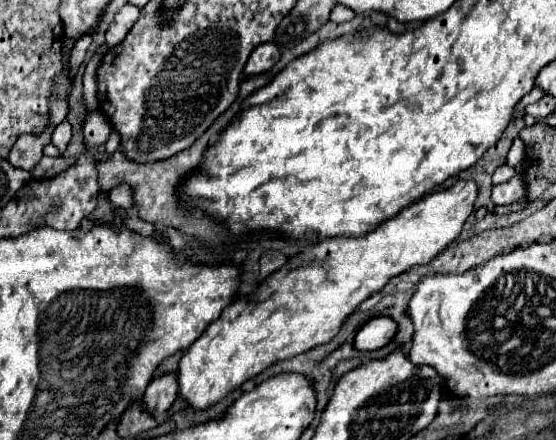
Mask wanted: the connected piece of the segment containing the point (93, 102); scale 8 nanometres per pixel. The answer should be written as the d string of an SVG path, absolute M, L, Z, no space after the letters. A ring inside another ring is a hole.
M95 54L83 74L83 104L87 110L97 110L97 70L101 66L101 58L103 54Z

